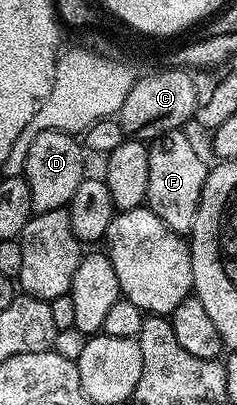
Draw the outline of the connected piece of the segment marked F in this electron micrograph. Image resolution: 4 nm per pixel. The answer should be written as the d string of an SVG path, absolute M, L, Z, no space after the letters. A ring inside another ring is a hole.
M183 130L166 132L148 145L147 194L145 204L167 224L171 231L192 233L195 214L199 210L199 198L203 194L203 182L209 168L190 135Z

